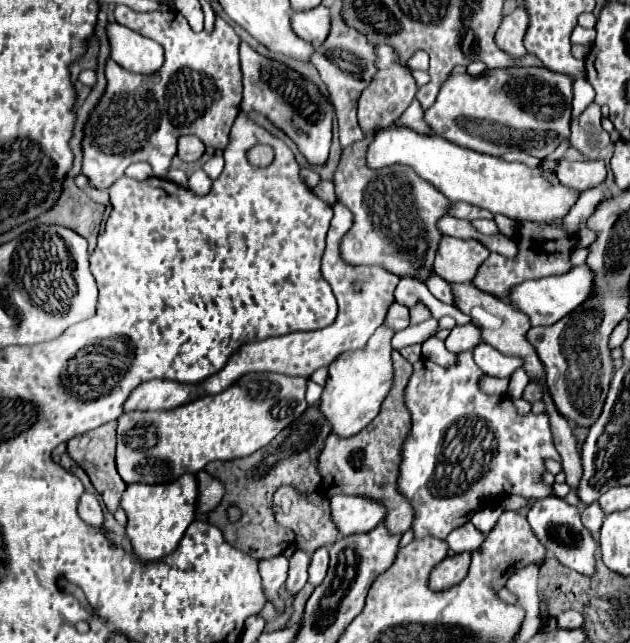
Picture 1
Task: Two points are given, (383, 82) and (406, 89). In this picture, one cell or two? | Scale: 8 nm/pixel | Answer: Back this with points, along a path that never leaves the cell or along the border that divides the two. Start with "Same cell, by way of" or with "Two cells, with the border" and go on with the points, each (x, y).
Same cell, by way of (396, 76)

